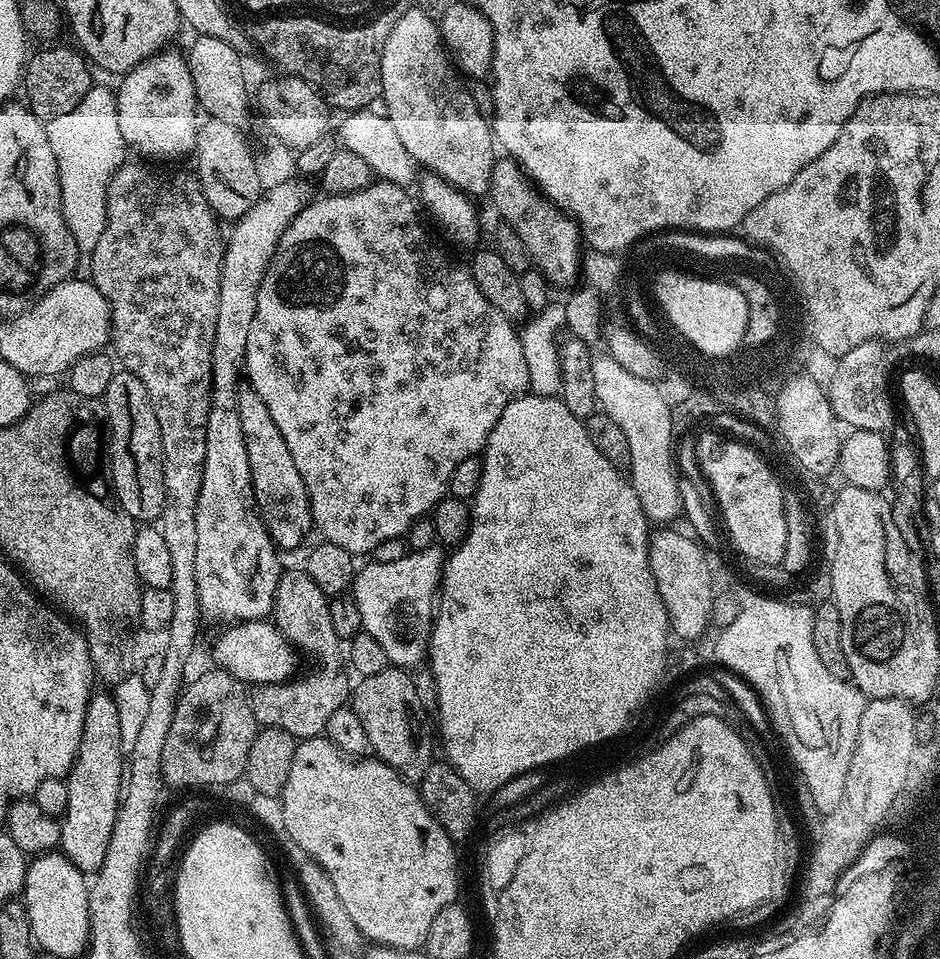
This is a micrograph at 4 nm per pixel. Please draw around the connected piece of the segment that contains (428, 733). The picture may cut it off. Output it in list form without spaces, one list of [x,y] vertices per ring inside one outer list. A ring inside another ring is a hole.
[[[389,666],[386,670],[382,670],[382,674],[359,677],[350,692],[350,706],[354,714],[358,714],[358,719],[362,721],[362,727],[366,730],[371,755],[389,764],[403,780],[419,782],[434,761],[434,755],[432,755],[434,728],[430,723],[429,709],[428,712],[424,709],[424,700],[420,697],[415,682],[408,676],[411,675],[405,669],[399,666]]]

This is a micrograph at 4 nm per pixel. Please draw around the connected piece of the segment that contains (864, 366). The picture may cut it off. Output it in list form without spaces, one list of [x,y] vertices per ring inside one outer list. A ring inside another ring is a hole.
[[[879,340],[854,346],[835,361],[836,369],[826,382],[828,401],[841,425],[852,430],[887,433],[893,427],[892,400],[888,397],[888,360],[890,352]]]

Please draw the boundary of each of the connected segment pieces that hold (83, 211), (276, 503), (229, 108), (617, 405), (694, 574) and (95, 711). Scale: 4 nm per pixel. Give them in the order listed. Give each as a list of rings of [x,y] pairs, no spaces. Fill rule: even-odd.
[[[94,86],[86,98],[70,110],[70,114],[58,114],[58,118],[47,121],[46,127],[50,150],[54,150],[54,158],[58,162],[62,214],[66,218],[66,226],[70,226],[70,234],[74,234],[74,242],[78,242],[79,271],[88,274],[92,270],[94,246],[98,246],[98,238],[102,238],[102,230],[106,226],[108,187],[114,174],[126,162],[126,145],[118,126],[113,89]]]
[[[250,386],[237,391],[236,409],[238,422],[242,422],[242,438],[246,438],[246,458],[250,458],[256,513],[260,515],[277,549],[296,548],[307,538],[308,531],[311,533],[314,528],[306,482],[302,482],[302,474],[298,474],[298,466],[294,466],[294,457],[290,455],[290,449],[286,447],[274,418],[270,418],[266,402],[262,402],[262,398],[258,398]]]
[[[195,35],[190,50],[187,49],[186,59],[190,70],[190,76],[194,82],[194,94],[201,113],[206,113],[213,120],[221,120],[237,126],[244,126],[248,120],[248,100],[250,104],[250,92],[248,96],[248,80],[244,77],[244,64],[240,61],[239,49],[232,44],[222,41],[220,38],[212,38],[210,35]]]
[[[603,359],[596,361],[594,371],[594,390],[596,399],[603,413],[608,415],[622,426],[626,432],[627,441],[630,442],[630,460],[635,465],[636,488],[639,488],[644,508],[652,513],[652,522],[672,522],[679,517],[677,511],[677,500],[675,480],[672,480],[671,465],[668,465],[668,409],[667,399],[663,394],[656,395],[656,391],[649,387],[643,380],[635,380],[623,369],[617,367],[612,360]]]
[[[664,526],[661,532],[653,531],[648,538],[650,554],[650,570],[654,574],[654,582],[658,586],[658,594],[662,594],[662,602],[666,602],[666,614],[670,623],[676,625],[677,632],[684,636],[695,636],[698,641],[713,623],[714,615],[708,610],[708,566],[709,553],[690,535],[683,536],[675,532],[672,526]]]
[[[97,691],[86,706],[86,722],[82,726],[82,742],[66,777],[69,792],[69,804],[59,821],[61,838],[59,851],[67,856],[75,868],[85,874],[99,873],[106,858],[106,846],[110,846],[110,834],[114,830],[114,818],[120,812],[122,785],[126,780],[126,757],[122,750],[122,733],[118,724],[118,709],[112,694]]]

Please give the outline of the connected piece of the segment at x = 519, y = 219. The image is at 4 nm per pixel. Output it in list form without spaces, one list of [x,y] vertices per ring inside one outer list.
[[[504,156],[495,161],[488,196],[492,198],[495,213],[514,228],[524,242],[533,265],[540,269],[551,285],[568,286],[575,278],[577,280],[582,248],[578,223],[530,186],[523,168],[511,157]]]

